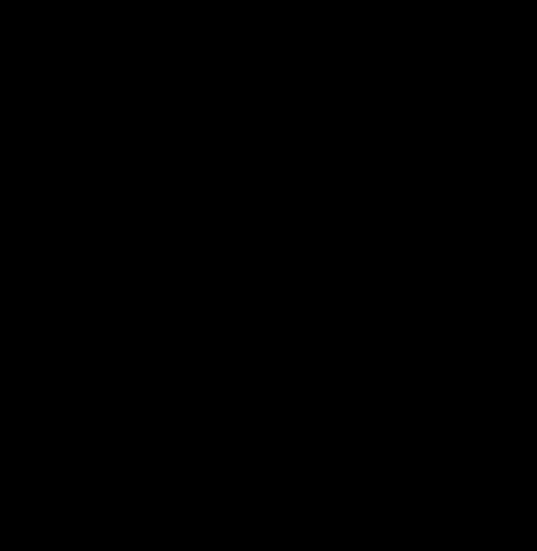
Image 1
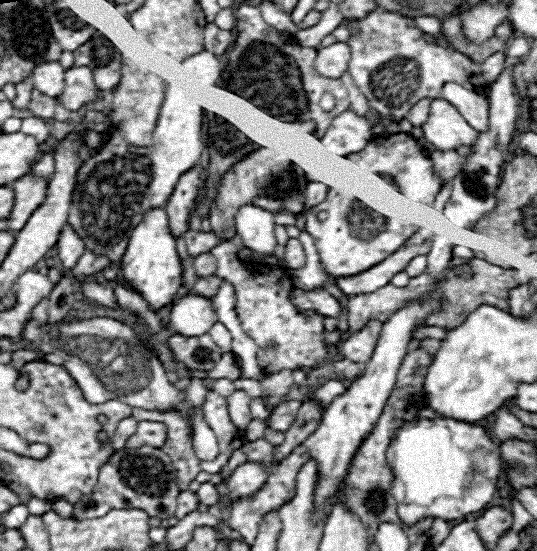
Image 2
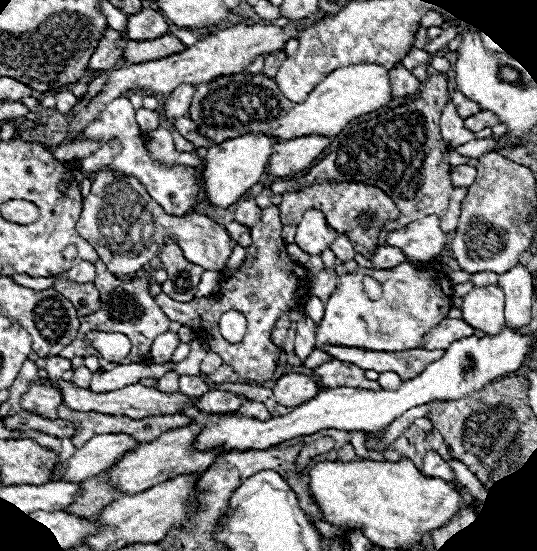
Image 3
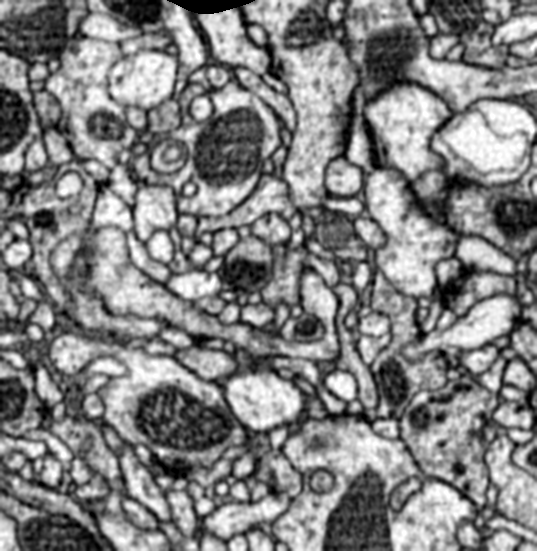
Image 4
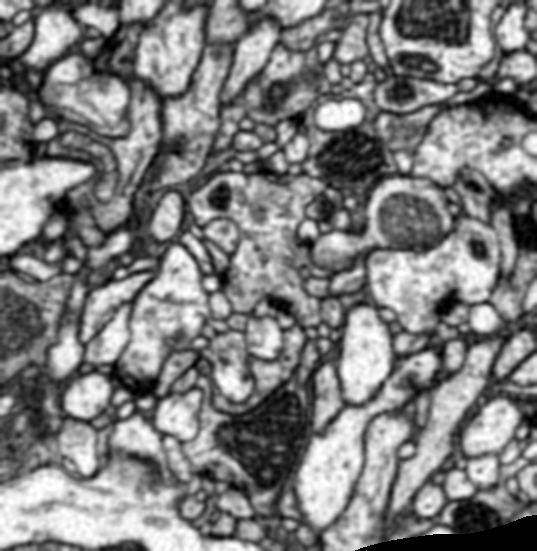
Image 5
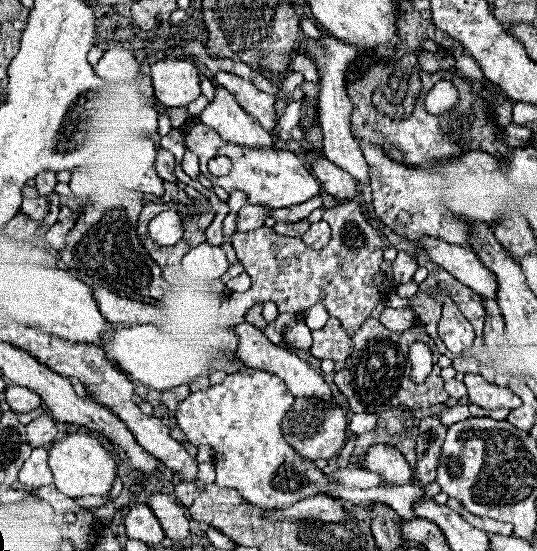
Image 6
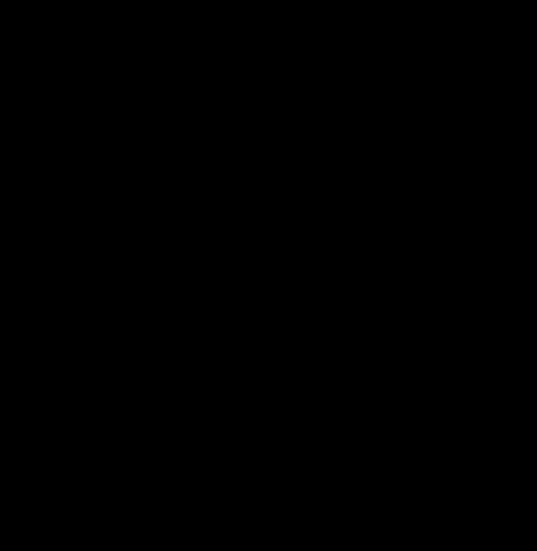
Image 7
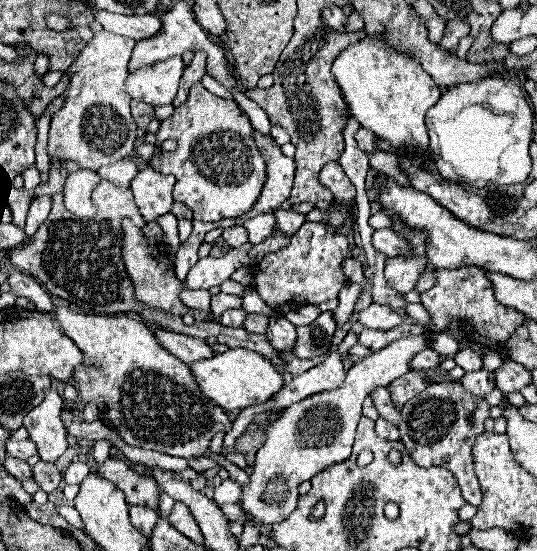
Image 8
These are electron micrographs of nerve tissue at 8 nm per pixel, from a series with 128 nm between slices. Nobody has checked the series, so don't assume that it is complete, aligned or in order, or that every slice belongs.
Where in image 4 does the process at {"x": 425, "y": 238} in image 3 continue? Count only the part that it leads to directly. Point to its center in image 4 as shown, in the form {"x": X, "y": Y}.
{"x": 155, "y": 206}

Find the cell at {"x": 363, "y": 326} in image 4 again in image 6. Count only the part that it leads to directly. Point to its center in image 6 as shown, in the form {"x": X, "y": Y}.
{"x": 399, "y": 321}

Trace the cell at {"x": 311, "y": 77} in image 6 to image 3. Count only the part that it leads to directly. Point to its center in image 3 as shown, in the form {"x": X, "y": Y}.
{"x": 433, "y": 465}

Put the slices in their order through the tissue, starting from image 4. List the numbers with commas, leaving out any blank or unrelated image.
4, 8, 2, 3, 5, 6

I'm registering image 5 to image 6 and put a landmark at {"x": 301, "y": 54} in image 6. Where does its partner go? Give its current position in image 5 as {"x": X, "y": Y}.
{"x": 45, "y": 269}

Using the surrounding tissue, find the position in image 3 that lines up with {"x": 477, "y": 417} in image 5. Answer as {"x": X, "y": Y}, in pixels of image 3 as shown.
{"x": 216, "y": 29}

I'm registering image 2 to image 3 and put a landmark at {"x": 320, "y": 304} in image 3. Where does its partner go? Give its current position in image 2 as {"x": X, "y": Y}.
{"x": 317, "y": 270}

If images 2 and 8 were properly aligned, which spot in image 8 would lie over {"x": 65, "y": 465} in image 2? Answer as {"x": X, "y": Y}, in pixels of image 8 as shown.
{"x": 412, "y": 498}

